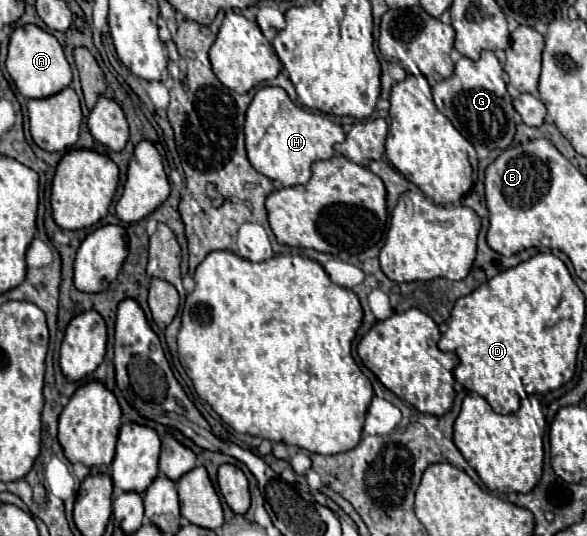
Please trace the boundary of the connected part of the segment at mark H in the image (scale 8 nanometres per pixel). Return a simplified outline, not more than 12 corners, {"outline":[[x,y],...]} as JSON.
{"outline":[[261,88],[245,114],[251,166],[307,184],[339,124]]}

